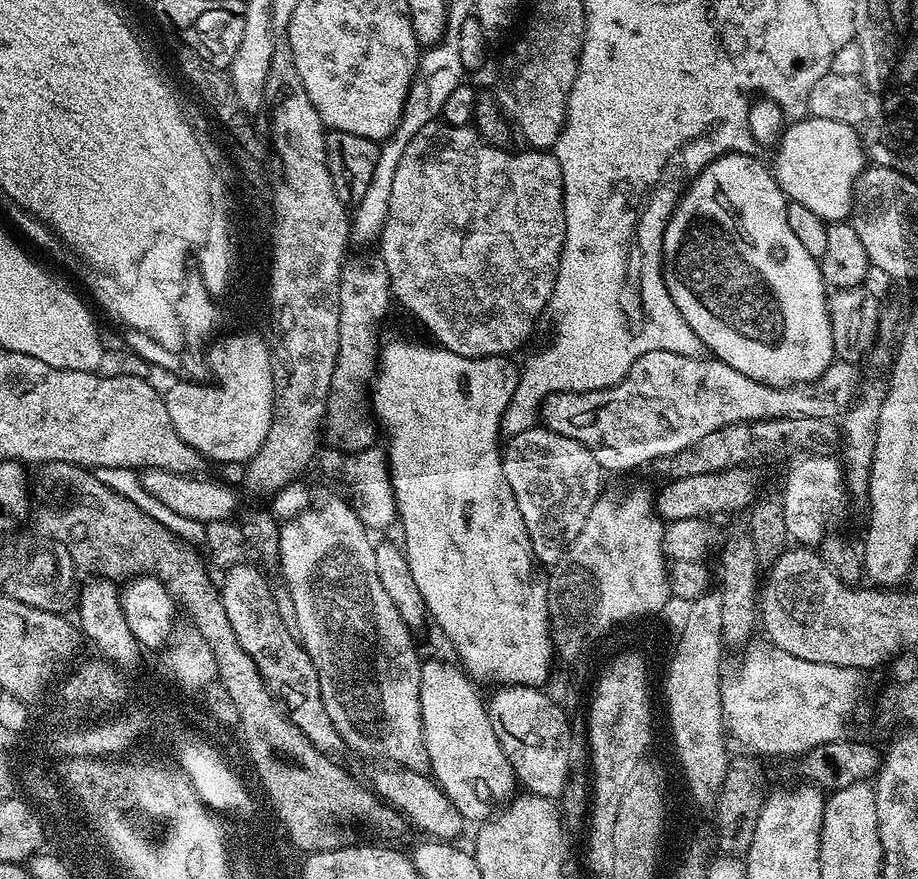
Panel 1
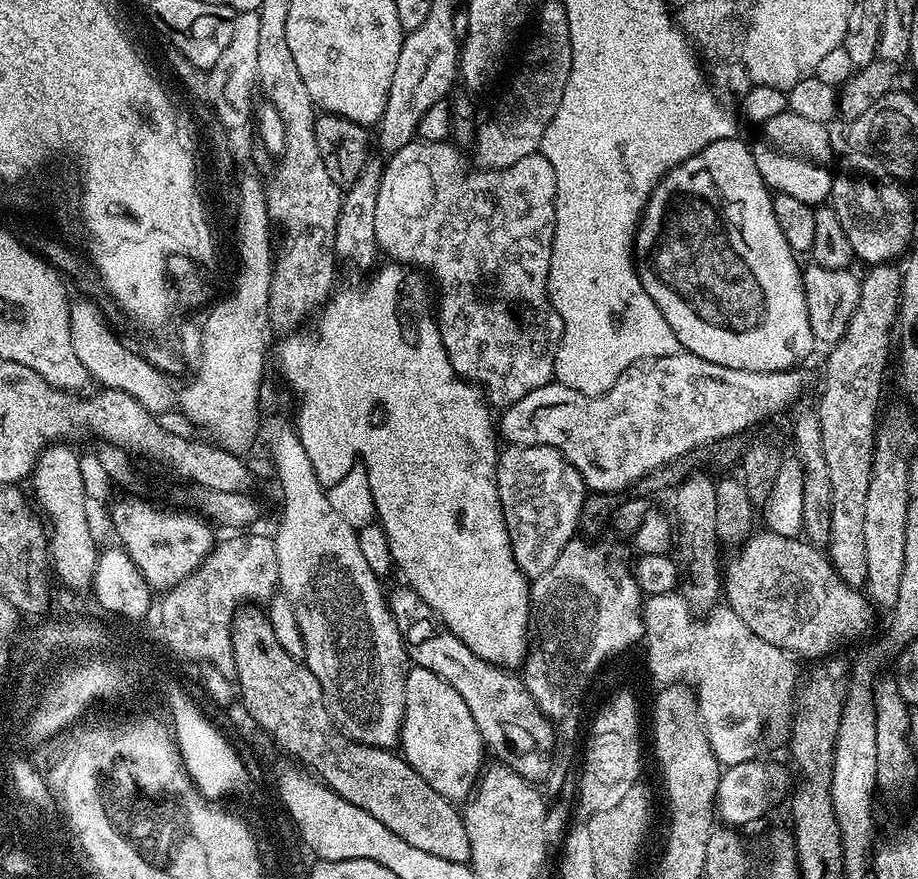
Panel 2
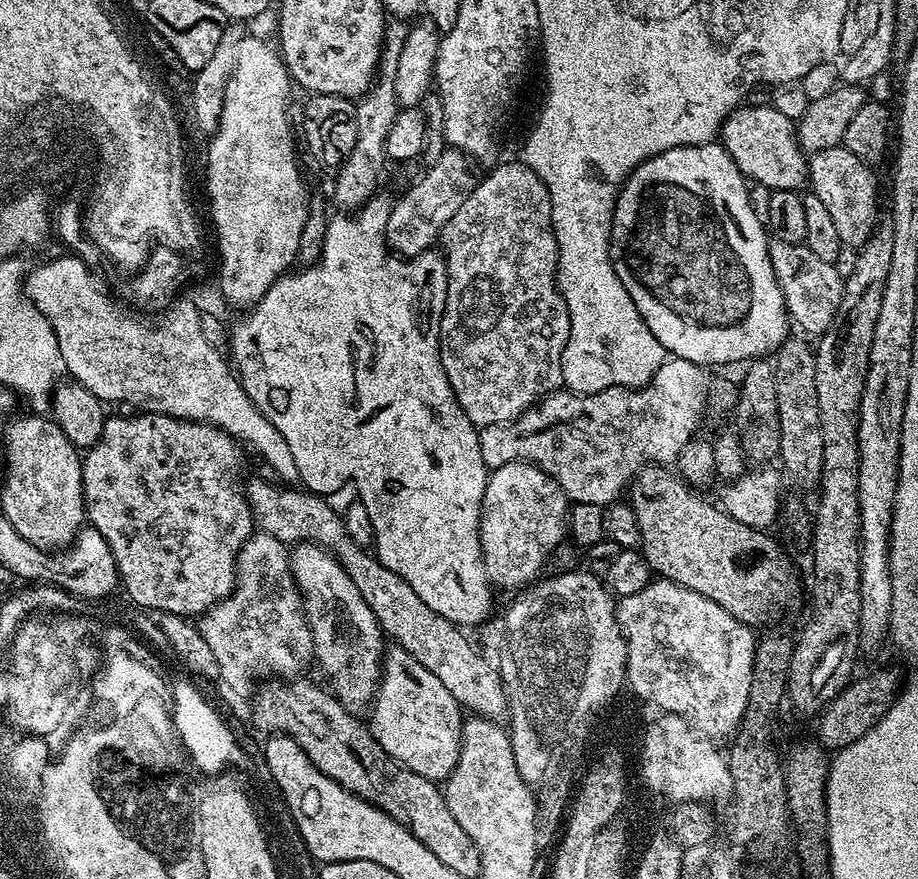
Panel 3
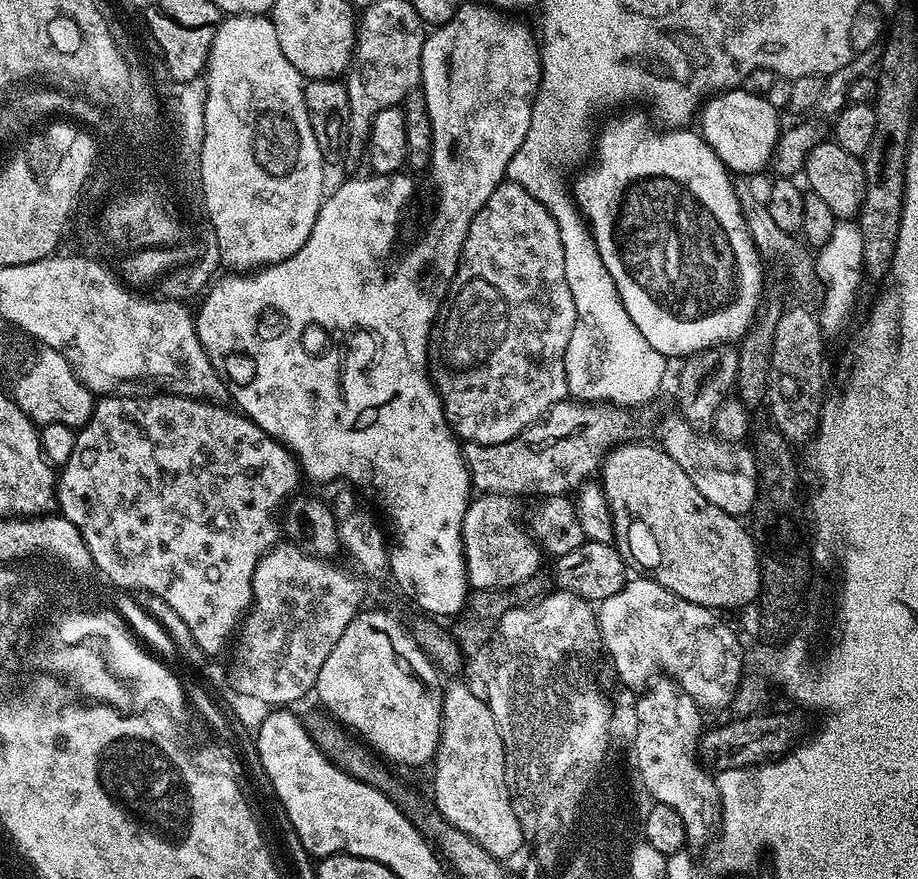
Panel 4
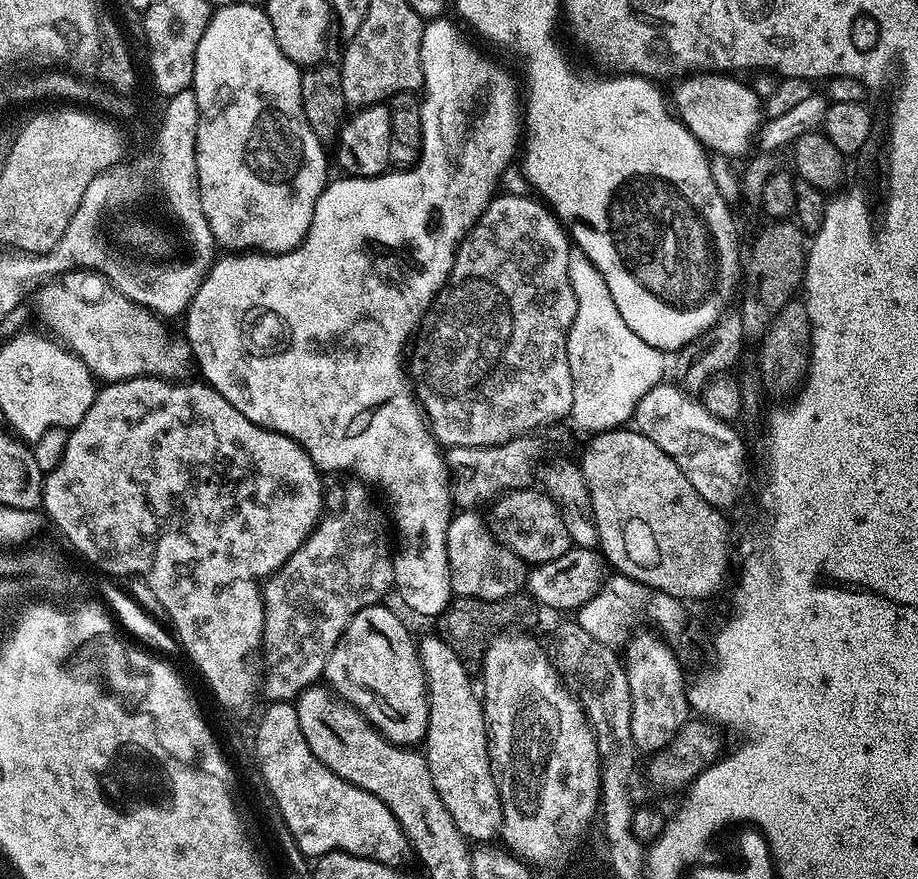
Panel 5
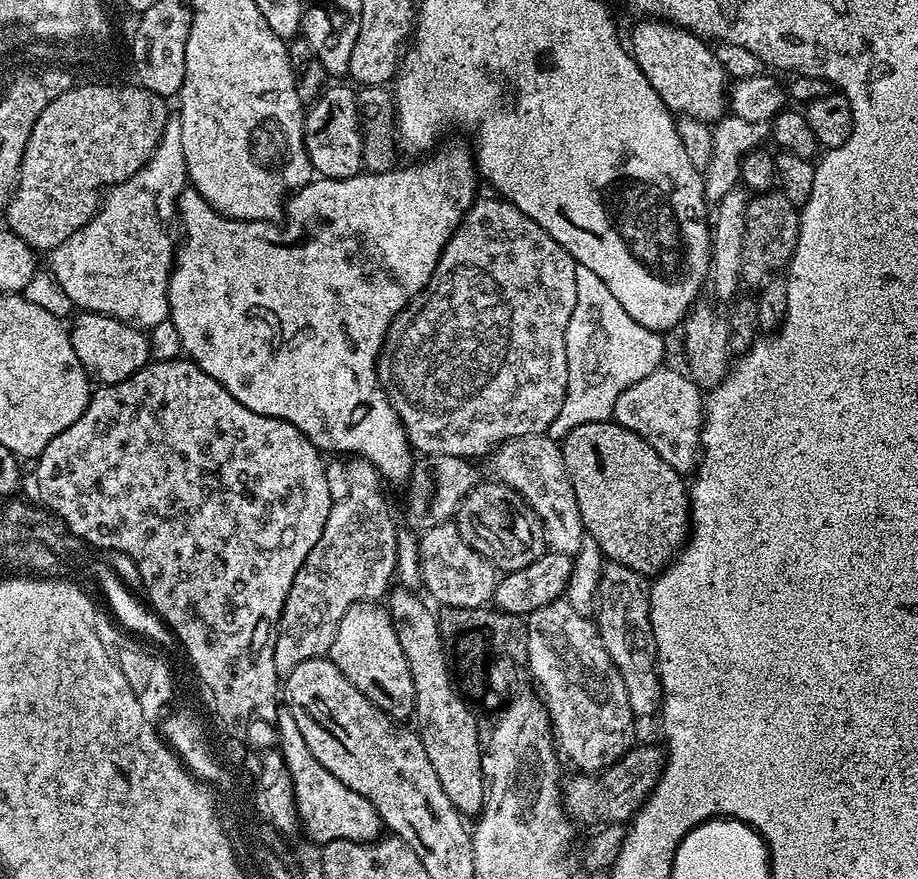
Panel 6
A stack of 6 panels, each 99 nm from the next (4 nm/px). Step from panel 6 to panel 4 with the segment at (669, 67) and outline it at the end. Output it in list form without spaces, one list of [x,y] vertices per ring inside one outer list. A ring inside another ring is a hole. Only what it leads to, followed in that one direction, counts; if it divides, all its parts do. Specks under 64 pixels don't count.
[[[738,87],[727,92],[718,92],[703,101],[698,113],[698,132],[728,167],[729,173],[740,178],[752,178],[755,172],[771,165],[782,125],[776,121],[775,106],[766,97],[744,91],[743,87]]]

